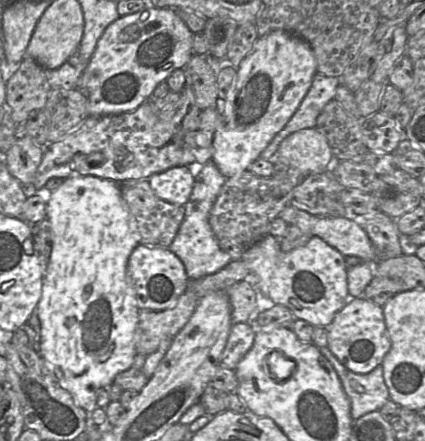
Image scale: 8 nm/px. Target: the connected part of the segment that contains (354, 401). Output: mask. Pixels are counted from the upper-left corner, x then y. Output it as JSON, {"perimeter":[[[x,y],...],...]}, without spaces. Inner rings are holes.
{"perimeter":[[[320,347],[319,351],[339,376],[343,390],[350,400],[350,413],[354,421],[366,413],[379,410],[390,399],[381,365],[369,373],[357,374],[347,369],[328,347]],[[355,383],[364,387],[362,393],[354,391]]]}

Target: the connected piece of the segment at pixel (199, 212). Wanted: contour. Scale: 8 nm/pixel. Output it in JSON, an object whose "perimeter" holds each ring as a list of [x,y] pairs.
{"perimeter":[[[212,161],[195,170],[195,183],[191,196],[185,204],[184,219],[173,242],[168,247],[183,262],[189,279],[213,274],[232,261],[230,255],[220,248],[219,240],[209,223],[211,209],[226,180],[227,178]]]}

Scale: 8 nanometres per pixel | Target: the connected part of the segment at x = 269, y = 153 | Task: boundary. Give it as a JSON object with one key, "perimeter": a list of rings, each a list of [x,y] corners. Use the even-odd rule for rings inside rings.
{"perimeter":[[[317,72],[297,111],[263,150],[259,158],[274,161],[278,148],[284,139],[300,130],[315,128],[318,116],[327,103],[335,99],[337,87],[341,83],[341,78],[330,77]]]}

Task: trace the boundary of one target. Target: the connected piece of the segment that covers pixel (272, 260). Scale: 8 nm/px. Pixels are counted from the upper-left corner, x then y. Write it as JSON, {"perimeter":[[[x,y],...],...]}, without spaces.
{"perimeter":[[[267,234],[245,248],[242,261],[261,296],[287,307],[296,318],[314,327],[328,327],[335,314],[350,300],[345,256],[318,236],[289,252],[280,248],[280,240]]]}

